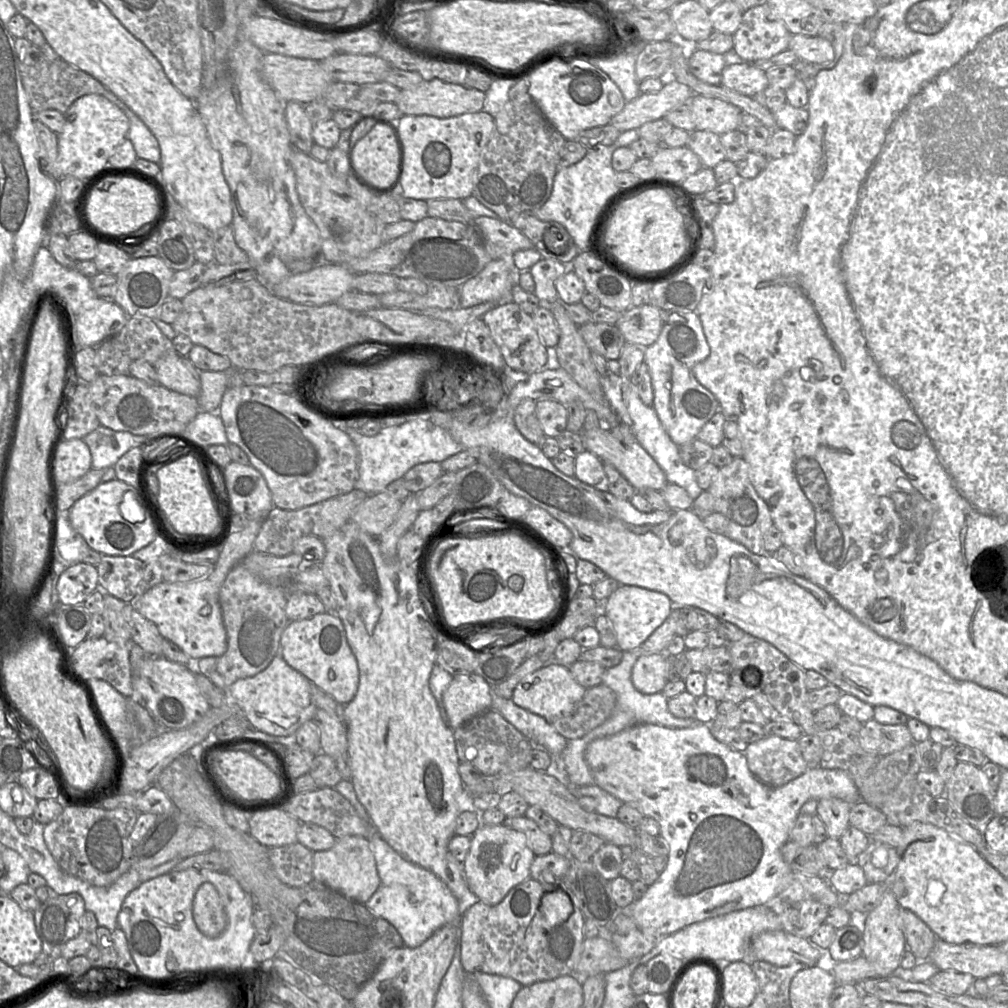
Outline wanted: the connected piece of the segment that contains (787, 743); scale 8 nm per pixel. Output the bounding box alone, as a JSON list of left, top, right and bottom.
[743,736,808,788]

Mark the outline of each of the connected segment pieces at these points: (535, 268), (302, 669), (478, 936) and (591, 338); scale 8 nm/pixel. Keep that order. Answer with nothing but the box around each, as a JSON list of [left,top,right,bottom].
[[530,259,568,304],[280,612,359,705],[459,878,585,987],[579,321,626,361]]

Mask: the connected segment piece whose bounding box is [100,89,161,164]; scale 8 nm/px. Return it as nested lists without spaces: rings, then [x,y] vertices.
[[[106,89],[106,94],[100,95],[118,106],[129,119],[127,139],[131,141],[137,157],[159,164],[161,159],[159,143],[144,122],[110,90]]]

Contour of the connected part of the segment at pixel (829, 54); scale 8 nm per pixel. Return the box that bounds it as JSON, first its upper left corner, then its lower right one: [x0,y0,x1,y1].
[788,34,834,63]

